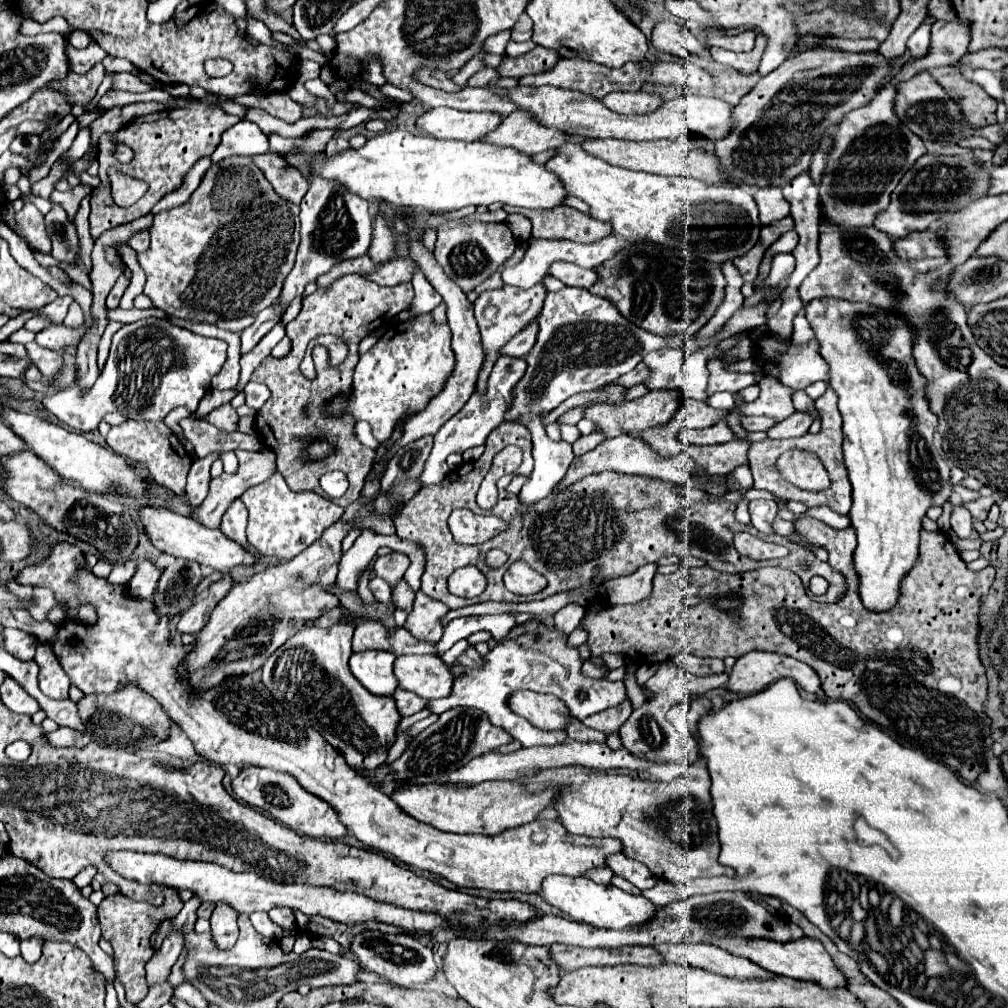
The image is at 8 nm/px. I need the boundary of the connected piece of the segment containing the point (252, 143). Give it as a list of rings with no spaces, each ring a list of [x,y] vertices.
[[[239,120],[235,126],[227,128],[221,136],[219,146],[211,154],[211,162],[219,162],[227,156],[245,154],[245,156],[259,156],[269,152],[269,140],[261,132],[261,128],[255,122]]]

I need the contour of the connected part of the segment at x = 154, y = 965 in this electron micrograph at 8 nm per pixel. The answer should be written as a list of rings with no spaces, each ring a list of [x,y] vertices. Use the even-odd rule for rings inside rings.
[[[179,932],[169,934],[163,940],[163,946],[149,960],[149,964],[147,964],[147,982],[149,984],[157,984],[157,982],[167,980],[173,964],[177,962],[177,958],[181,954],[181,948],[183,948],[183,940],[181,938],[183,936]]]

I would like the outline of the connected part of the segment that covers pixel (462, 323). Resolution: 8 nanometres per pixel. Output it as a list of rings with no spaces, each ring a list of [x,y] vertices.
[[[409,238],[409,256],[411,260],[419,266],[419,270],[427,276],[427,280],[433,284],[433,288],[443,296],[445,304],[447,304],[447,323],[453,334],[453,352],[457,358],[457,368],[451,374],[451,378],[447,380],[443,392],[439,396],[435,396],[435,400],[429,404],[429,408],[425,408],[423,412],[419,412],[419,416],[413,416],[411,420],[407,420],[407,424],[401,430],[401,436],[395,440],[395,444],[391,444],[391,448],[387,450],[387,454],[383,456],[383,464],[387,464],[389,458],[395,456],[395,452],[403,446],[407,446],[409,442],[415,442],[423,436],[435,436],[439,432],[439,428],[459,412],[459,408],[463,408],[463,404],[471,398],[471,394],[475,392],[475,384],[479,378],[479,370],[483,366],[485,360],[485,352],[483,352],[483,344],[481,344],[481,334],[473,316],[473,304],[467,300],[465,292],[443,272],[443,268],[437,264],[433,252],[423,244],[421,238]]]

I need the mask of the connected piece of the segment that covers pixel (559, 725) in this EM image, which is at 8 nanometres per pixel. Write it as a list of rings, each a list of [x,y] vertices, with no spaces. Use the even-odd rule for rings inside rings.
[[[515,692],[515,696],[511,696],[511,708],[515,708],[515,712],[527,718],[533,726],[547,732],[565,730],[571,720],[569,708],[551,694]]]

